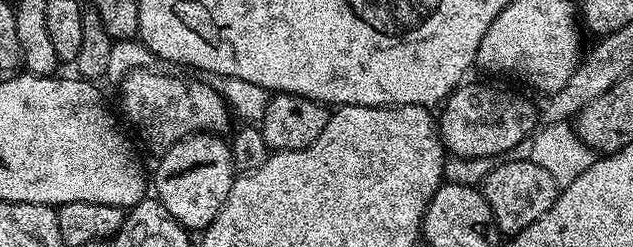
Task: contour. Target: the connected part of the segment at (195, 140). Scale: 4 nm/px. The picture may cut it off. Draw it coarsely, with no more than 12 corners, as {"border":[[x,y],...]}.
{"border":[[221,135],[161,153],[152,188],[187,230],[214,221],[236,173]]}

